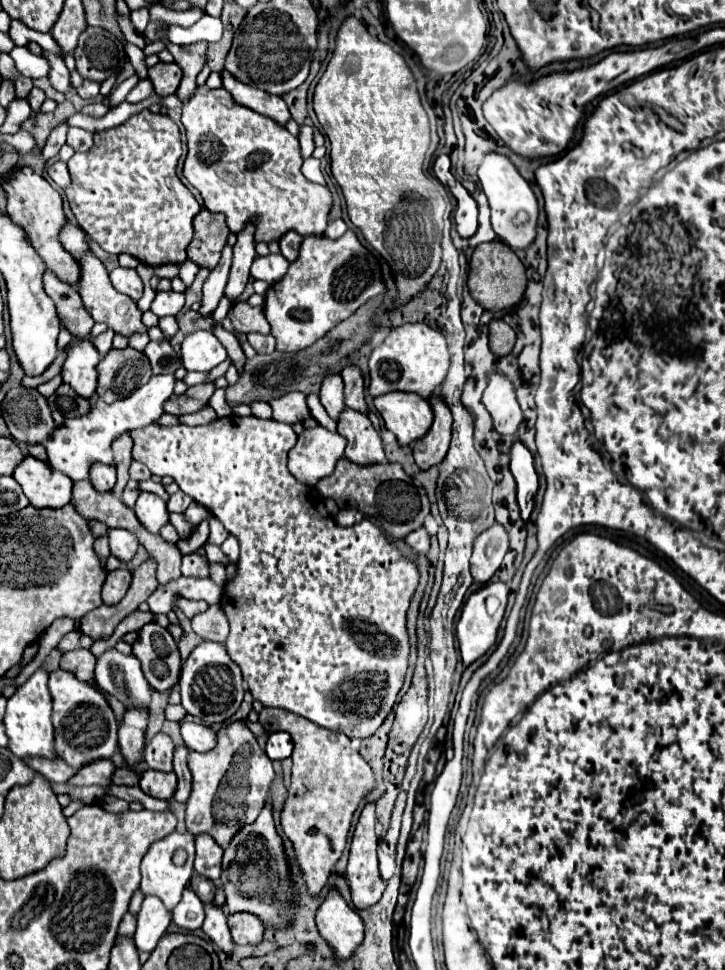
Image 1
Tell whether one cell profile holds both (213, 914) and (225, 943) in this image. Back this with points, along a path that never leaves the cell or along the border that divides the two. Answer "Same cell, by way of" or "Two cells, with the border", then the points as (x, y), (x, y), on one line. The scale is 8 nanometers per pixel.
Same cell, by way of (225, 938)

